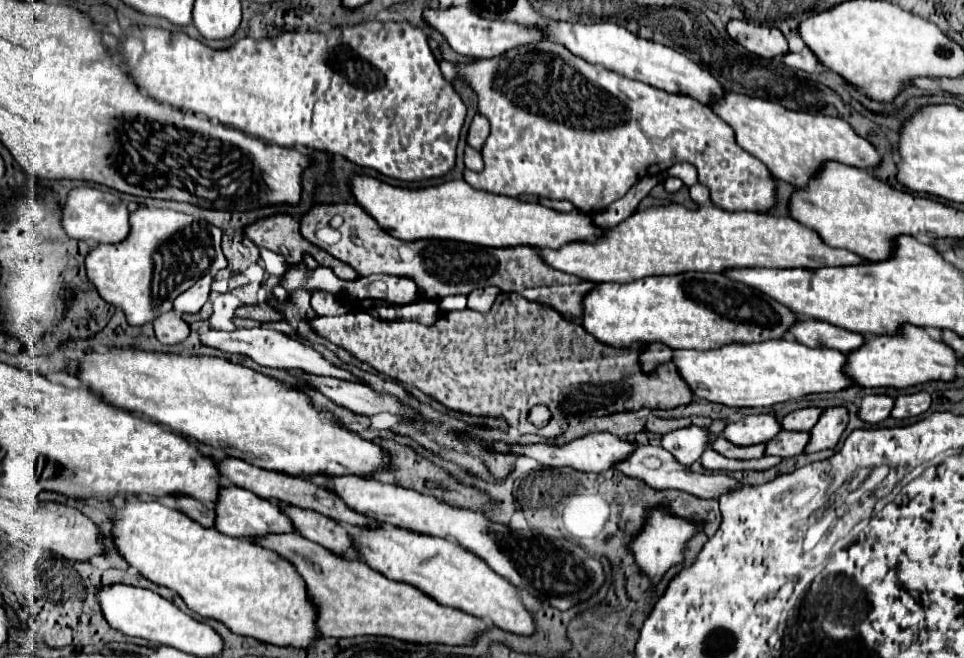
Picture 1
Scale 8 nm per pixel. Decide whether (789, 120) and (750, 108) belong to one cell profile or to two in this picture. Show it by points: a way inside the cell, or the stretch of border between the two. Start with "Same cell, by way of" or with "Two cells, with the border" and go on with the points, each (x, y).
Same cell, by way of (769, 121)

